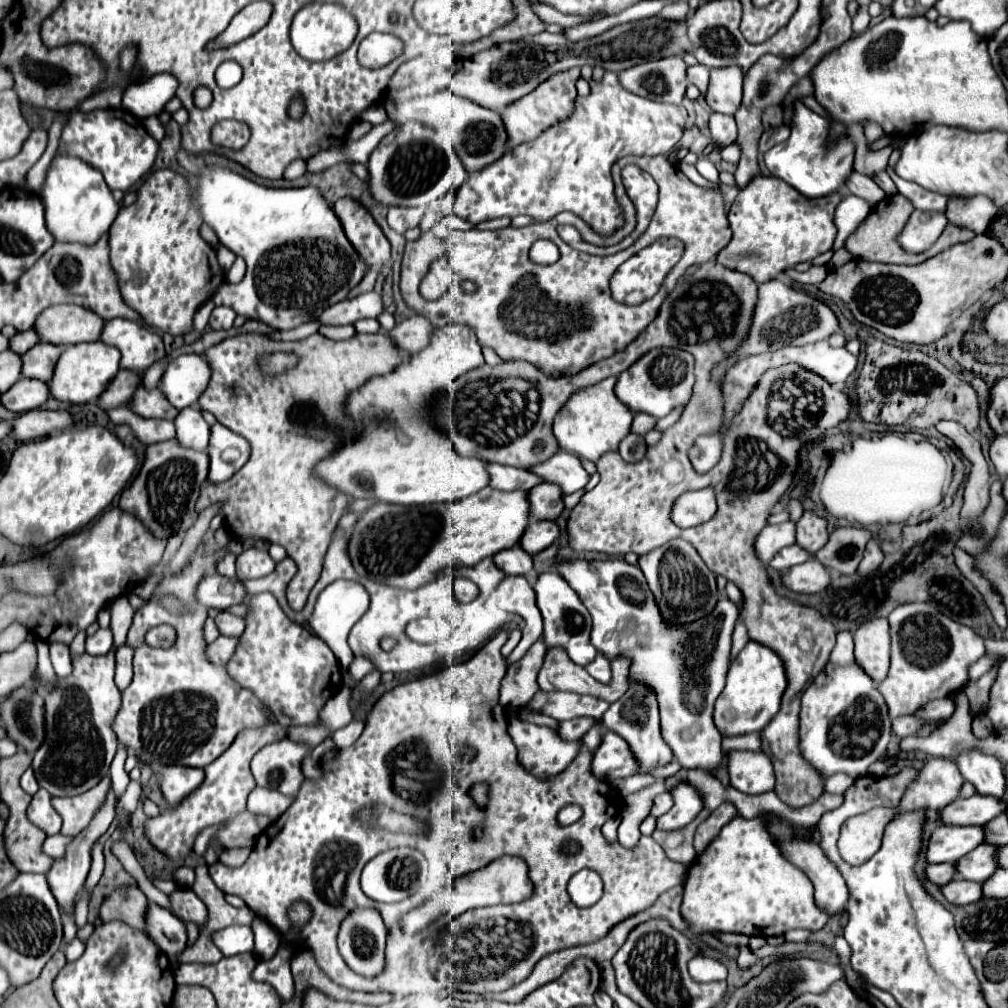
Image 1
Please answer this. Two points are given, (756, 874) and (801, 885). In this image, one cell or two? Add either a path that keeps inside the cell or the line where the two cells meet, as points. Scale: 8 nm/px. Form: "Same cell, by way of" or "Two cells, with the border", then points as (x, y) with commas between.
Same cell, by way of (779, 882)

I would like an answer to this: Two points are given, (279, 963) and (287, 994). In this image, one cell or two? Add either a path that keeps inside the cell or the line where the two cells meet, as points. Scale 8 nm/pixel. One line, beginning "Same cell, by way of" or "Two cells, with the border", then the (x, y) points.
Same cell, by way of (284, 968)

